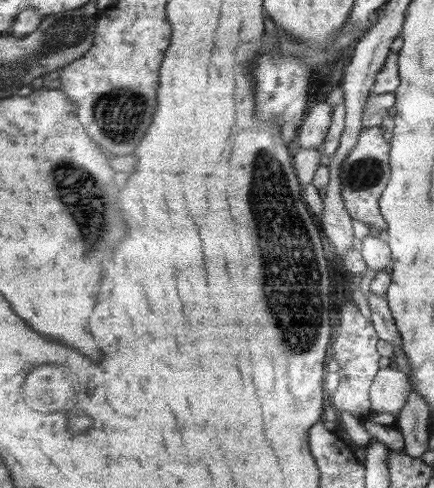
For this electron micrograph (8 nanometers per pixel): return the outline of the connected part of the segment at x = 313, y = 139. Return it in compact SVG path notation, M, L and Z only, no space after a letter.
M325 98L308 111L300 127L300 133L298 133L300 148L316 149L325 141L334 109L335 107L326 102Z

